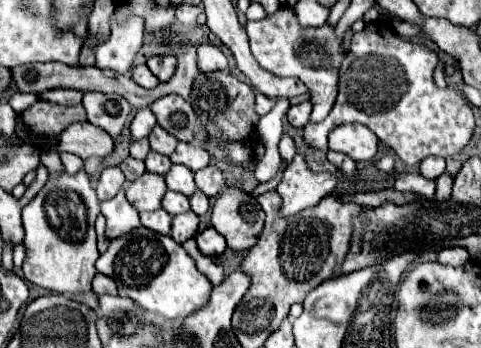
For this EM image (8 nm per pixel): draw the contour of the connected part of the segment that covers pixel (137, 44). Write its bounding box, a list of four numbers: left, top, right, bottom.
[95,16,143,72]

